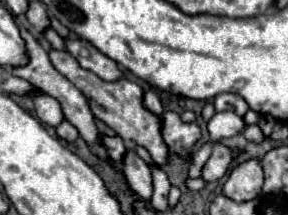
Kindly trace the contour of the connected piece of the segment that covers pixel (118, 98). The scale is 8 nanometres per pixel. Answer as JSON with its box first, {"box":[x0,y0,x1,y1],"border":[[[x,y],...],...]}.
{"box":[49,48,169,166],"border":[[[55,48],[49,50],[49,60],[57,72],[61,72],[65,78],[69,78],[71,84],[75,84],[81,90],[81,94],[87,98],[89,108],[97,120],[101,120],[109,128],[113,128],[115,134],[121,136],[127,144],[137,142],[139,146],[145,146],[157,166],[165,164],[169,152],[167,152],[167,146],[161,138],[161,118],[143,106],[143,88],[139,84],[135,84],[127,78],[121,78],[117,82],[105,82],[97,74],[93,74],[91,70],[81,68],[79,62],[69,52],[59,52]]]}

